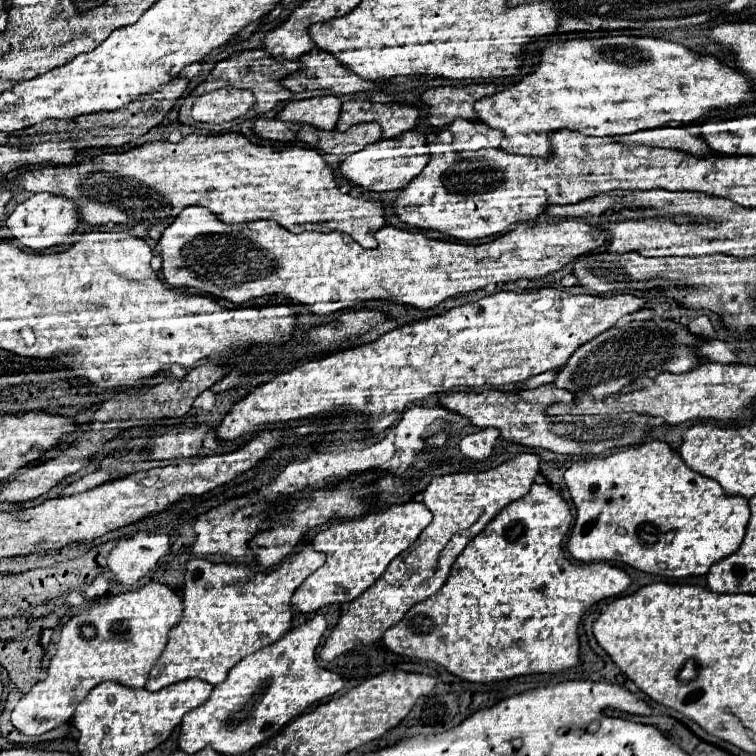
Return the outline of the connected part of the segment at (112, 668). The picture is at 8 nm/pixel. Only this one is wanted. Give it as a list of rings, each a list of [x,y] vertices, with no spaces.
[[[149,581],[137,591],[103,597],[83,613],[73,615],[59,637],[57,653],[47,669],[47,679],[33,685],[11,713],[11,723],[23,735],[43,735],[71,721],[77,705],[87,693],[105,681],[143,689],[149,669],[167,645],[169,631],[183,615],[181,597],[163,583]]]

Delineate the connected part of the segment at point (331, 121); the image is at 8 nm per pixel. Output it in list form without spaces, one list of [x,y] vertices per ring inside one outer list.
[[[333,95],[311,97],[301,101],[287,101],[285,107],[277,113],[277,119],[291,123],[307,123],[317,129],[331,131],[337,123],[341,111],[341,101]]]

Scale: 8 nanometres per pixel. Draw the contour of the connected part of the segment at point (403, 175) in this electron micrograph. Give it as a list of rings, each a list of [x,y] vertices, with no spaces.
[[[407,131],[401,137],[393,137],[393,139],[381,139],[373,145],[367,145],[361,151],[357,151],[349,159],[345,159],[339,165],[339,171],[347,181],[351,181],[353,185],[359,185],[367,191],[377,191],[377,193],[397,191],[397,189],[405,187],[413,177],[417,177],[421,173],[421,169],[427,165],[429,151],[427,151],[425,143],[427,143],[425,135],[421,135],[417,131]]]

